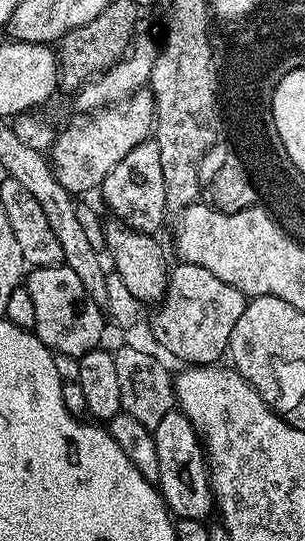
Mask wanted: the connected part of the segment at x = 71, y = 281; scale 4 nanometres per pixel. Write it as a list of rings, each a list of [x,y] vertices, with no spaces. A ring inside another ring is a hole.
[[[62,263],[30,268],[24,278],[23,288],[31,295],[35,306],[32,332],[54,354],[62,353],[80,359],[83,354],[102,344],[101,332],[107,326],[106,314],[102,306],[97,305],[91,295],[87,295],[83,282],[79,275],[75,275],[75,271],[71,271],[71,267]]]

